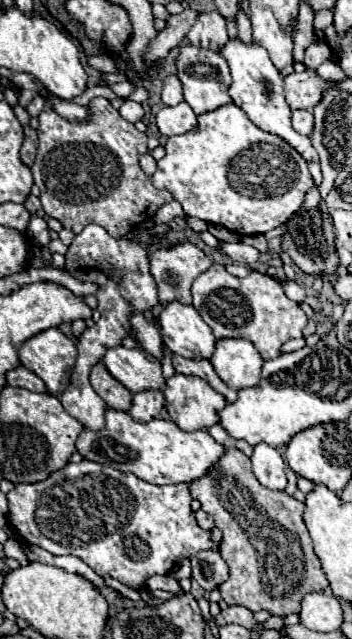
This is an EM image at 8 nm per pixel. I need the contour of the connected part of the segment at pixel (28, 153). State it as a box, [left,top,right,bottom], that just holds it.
[21,126,37,166]

